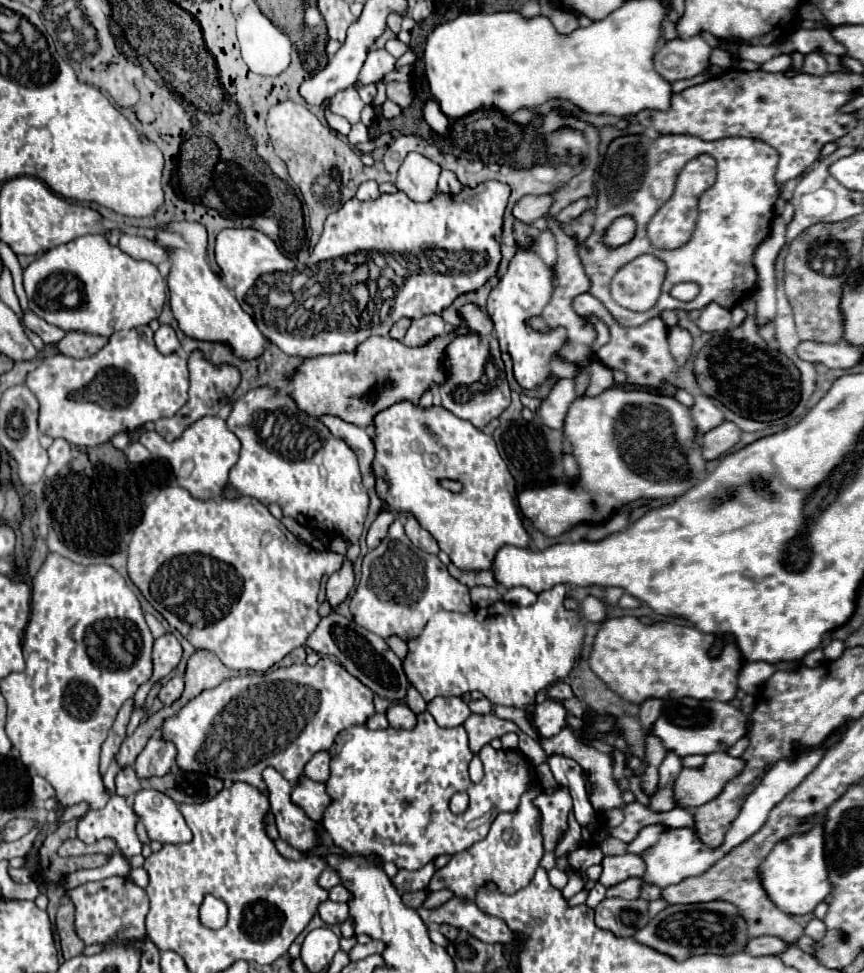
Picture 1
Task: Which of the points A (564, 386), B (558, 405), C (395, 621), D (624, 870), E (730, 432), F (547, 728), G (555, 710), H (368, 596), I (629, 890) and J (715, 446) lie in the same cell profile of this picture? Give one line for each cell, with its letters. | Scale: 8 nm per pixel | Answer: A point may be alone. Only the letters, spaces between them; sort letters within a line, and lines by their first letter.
A B
C H
D
E J
F G
I

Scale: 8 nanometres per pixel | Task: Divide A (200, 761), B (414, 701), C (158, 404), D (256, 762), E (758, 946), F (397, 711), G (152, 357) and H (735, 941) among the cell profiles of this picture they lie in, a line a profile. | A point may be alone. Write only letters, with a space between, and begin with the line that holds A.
A D
B
C G
E
F
H

